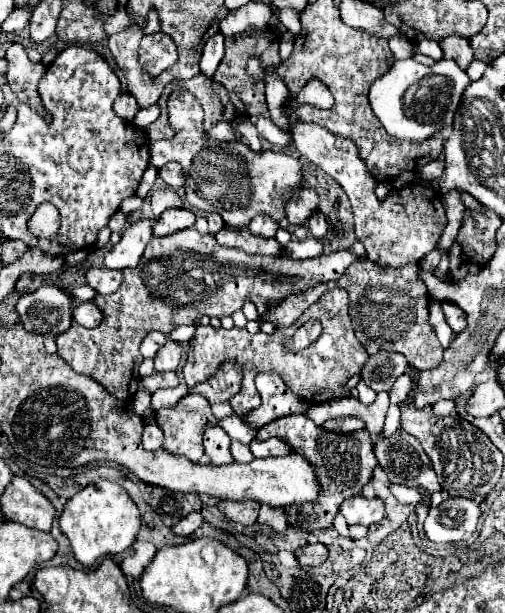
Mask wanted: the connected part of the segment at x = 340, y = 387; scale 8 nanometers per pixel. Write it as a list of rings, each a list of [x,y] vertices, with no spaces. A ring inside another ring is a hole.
[[[332,289],[324,293],[308,311],[302,313],[302,317],[292,323],[290,327],[276,327],[272,335],[264,333],[248,333],[246,329],[214,329],[210,325],[198,325],[194,337],[190,339],[190,351],[186,365],[182,369],[186,385],[194,387],[196,383],[206,381],[216,373],[220,363],[224,361],[238,361],[244,371],[244,381],[240,393],[230,401],[232,409],[238,417],[246,417],[246,413],[254,411],[258,407],[258,393],[254,387],[254,377],[260,371],[274,371],[282,377],[282,381],[294,391],[300,393],[300,397],[306,397],[308,403],[322,403],[330,399],[342,399],[350,395],[350,387],[354,387],[360,379],[360,369],[364,361],[368,359],[366,349],[360,345],[360,341],[354,335],[350,317],[348,317],[348,293],[344,289]],[[318,319],[322,323],[322,335],[310,343],[306,349],[290,351],[286,349],[286,337],[292,337],[306,321]]]

